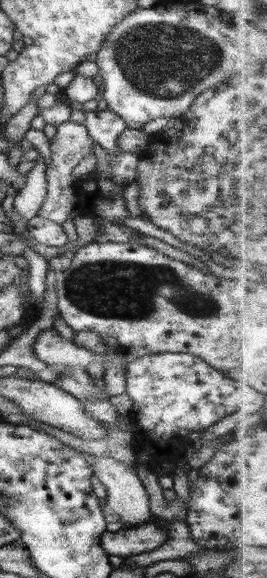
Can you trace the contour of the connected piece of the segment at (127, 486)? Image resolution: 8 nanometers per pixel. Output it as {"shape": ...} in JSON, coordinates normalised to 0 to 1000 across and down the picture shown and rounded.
{"shape":[[[378,789],[352,794],[348,818],[393,837],[401,877],[431,888],[431,893],[453,896],[453,903],[464,903],[468,910],[502,912],[551,907],[566,894],[562,867],[536,836],[502,811],[446,801],[419,791]]]}

